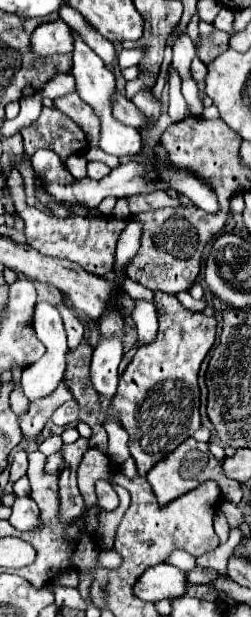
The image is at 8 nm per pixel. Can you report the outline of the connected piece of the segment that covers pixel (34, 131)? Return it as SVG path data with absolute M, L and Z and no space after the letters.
M43 108L41 116L21 130L27 158L39 148L53 148L61 160L69 154L83 154L87 150L87 138L83 130L55 108Z

